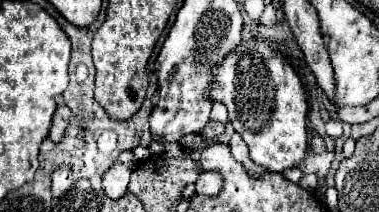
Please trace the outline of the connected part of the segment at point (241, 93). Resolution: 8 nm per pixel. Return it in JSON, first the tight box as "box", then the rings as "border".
{"box":[209,40,309,172],"border":[[[263,40],[241,42],[217,66],[209,96],[227,106],[229,122],[243,136],[255,164],[267,172],[285,172],[303,162],[309,146],[305,90],[291,64]]]}

